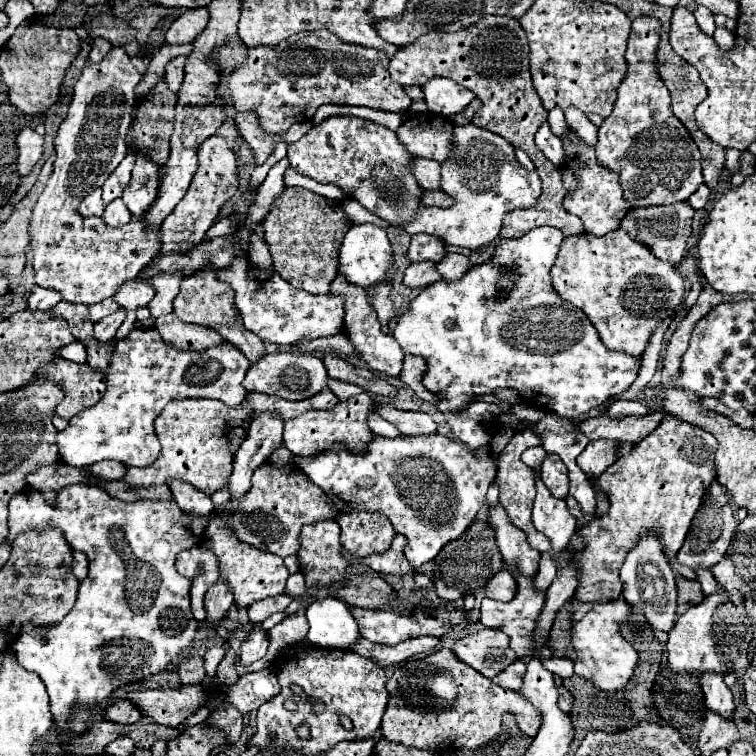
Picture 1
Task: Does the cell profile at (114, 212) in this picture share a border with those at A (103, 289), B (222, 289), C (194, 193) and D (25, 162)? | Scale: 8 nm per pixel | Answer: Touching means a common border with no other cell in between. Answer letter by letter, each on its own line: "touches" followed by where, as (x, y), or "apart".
A: touches (115, 226)
B: apart
C: apart
D: apart

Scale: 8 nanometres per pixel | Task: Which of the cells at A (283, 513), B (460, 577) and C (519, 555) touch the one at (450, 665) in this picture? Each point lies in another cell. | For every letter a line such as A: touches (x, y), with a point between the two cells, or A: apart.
A: apart
B: apart
C: apart

